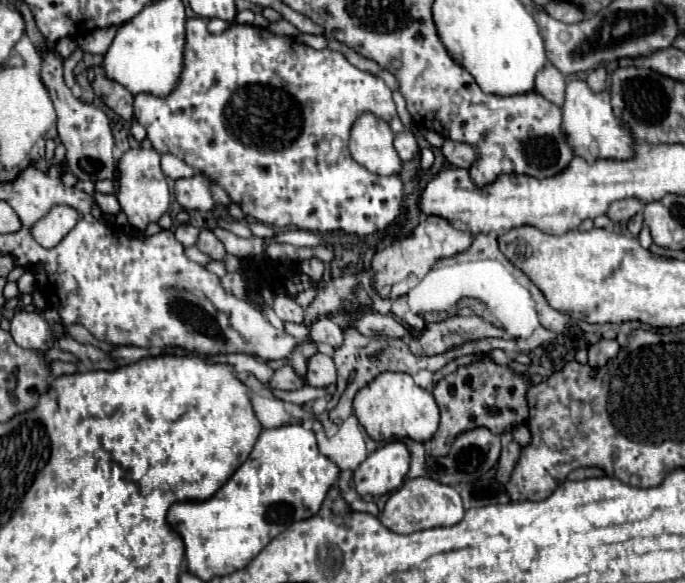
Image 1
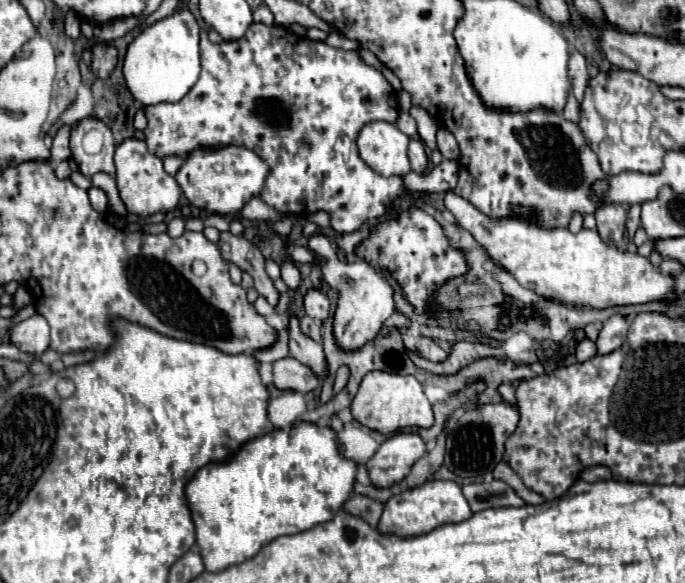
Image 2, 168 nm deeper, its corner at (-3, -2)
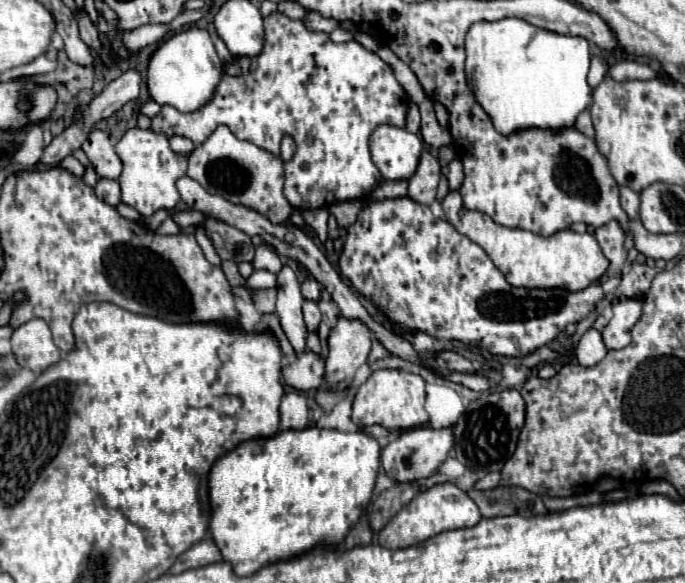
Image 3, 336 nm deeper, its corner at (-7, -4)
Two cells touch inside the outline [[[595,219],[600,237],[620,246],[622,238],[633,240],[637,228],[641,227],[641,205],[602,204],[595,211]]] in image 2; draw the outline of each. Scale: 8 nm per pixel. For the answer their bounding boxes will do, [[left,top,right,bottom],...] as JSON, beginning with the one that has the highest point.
[[595,204,627,246],[626,204,641,240]]

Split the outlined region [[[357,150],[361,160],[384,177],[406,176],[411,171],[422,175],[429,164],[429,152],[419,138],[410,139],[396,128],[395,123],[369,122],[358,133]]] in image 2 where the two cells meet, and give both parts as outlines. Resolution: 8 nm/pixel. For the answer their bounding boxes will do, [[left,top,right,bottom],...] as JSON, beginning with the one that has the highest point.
[[356,121,411,177],[407,138,429,175]]

